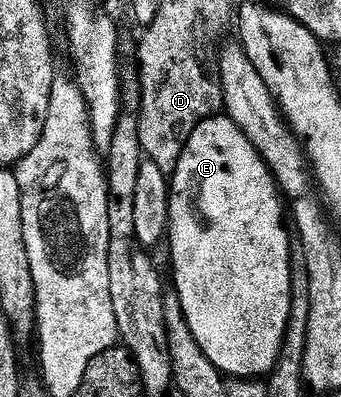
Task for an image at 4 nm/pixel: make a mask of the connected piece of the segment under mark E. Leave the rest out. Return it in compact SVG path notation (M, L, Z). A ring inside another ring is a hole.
M213 116L202 120L202 124L198 124L198 128L194 128L194 132L190 136L190 140L186 140L182 156L176 165L176 171L170 176L170 189L172 195L168 203L170 204L170 220L168 221L168 232L166 235L166 246L172 249L172 274L176 277L174 289L178 292L178 296L182 300L182 312L186 312L186 324L190 324L190 332L194 332L194 340L198 340L198 348L202 348L202 352L206 352L206 360L210 360L210 364L214 364L214 368L218 368L220 373L232 380L260 380L272 373L272 369L276 367L276 361L280 359L280 349L284 347L284 333L288 330L288 321L290 320L290 308L292 307L292 263L294 255L292 255L292 246L294 250L294 242L288 239L288 230L284 227L284 214L286 218L286 206L282 201L280 188L276 184L276 179L272 177L272 171L268 169L266 163L262 160L262 156L254 148L254 144L250 144L250 140L246 140L246 132L242 132L242 128L238 128L238 124L234 124L234 120L230 120L227 116Z

